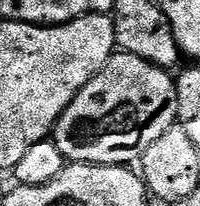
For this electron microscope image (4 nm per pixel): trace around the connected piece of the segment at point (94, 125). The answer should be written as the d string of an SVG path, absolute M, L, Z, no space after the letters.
M118 50L63 110L51 139L59 154L74 164L129 166L140 161L147 146L176 123L176 79L166 69Z

